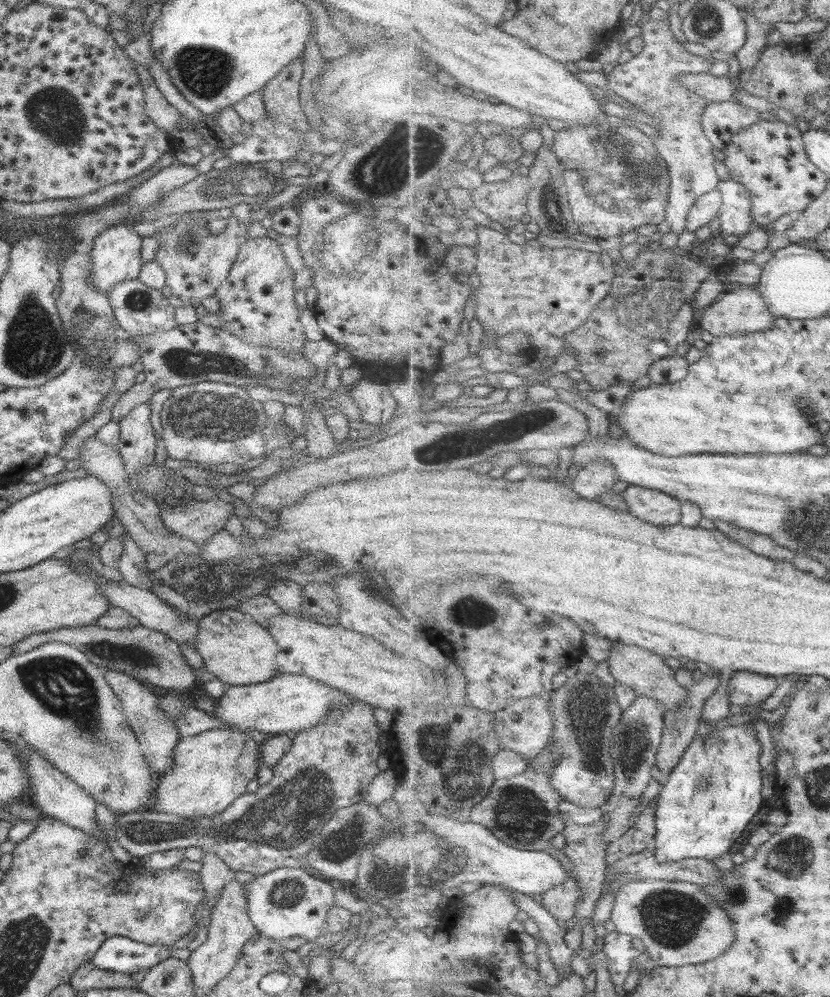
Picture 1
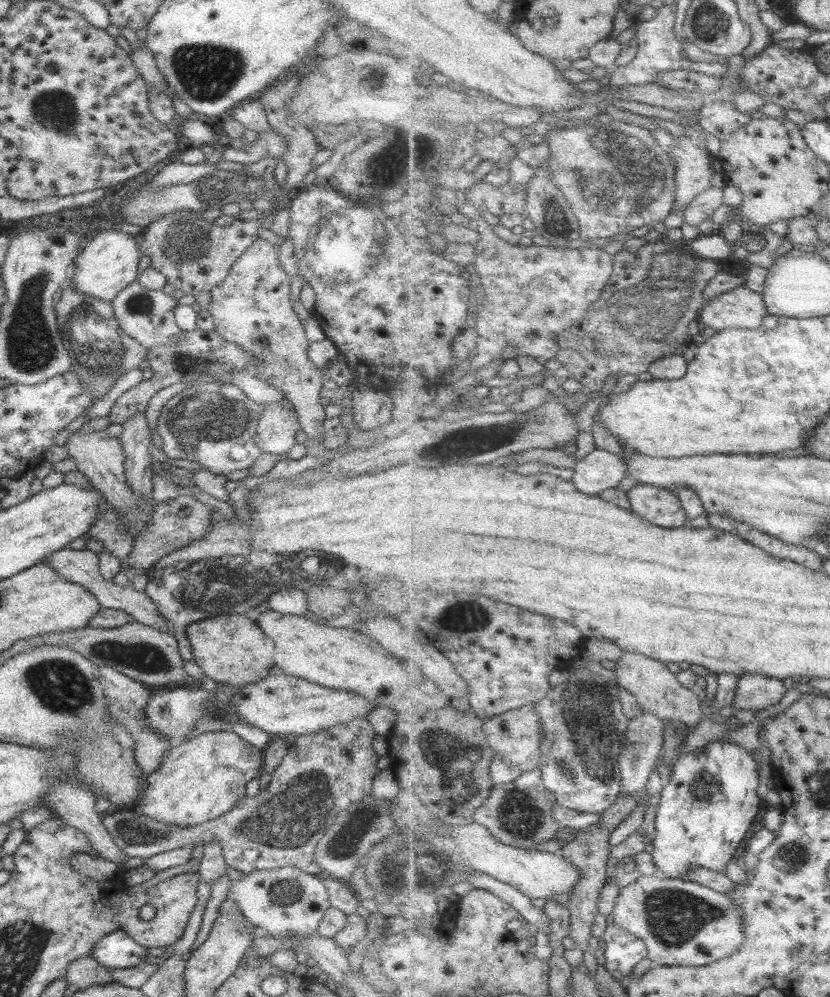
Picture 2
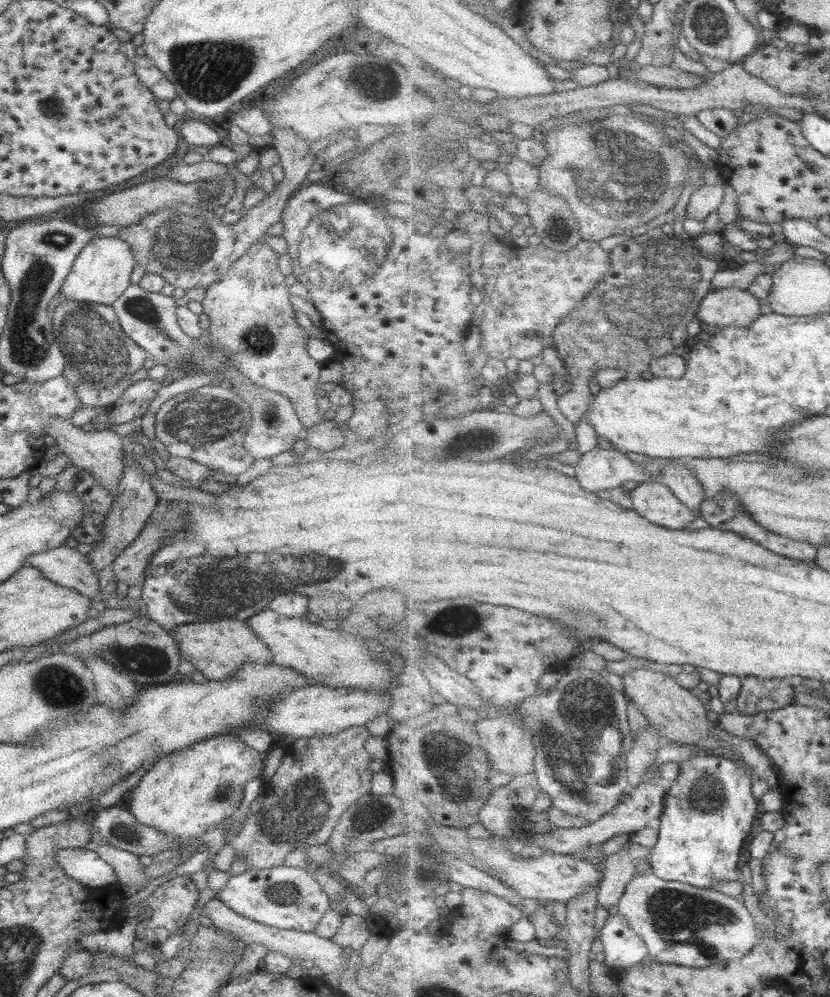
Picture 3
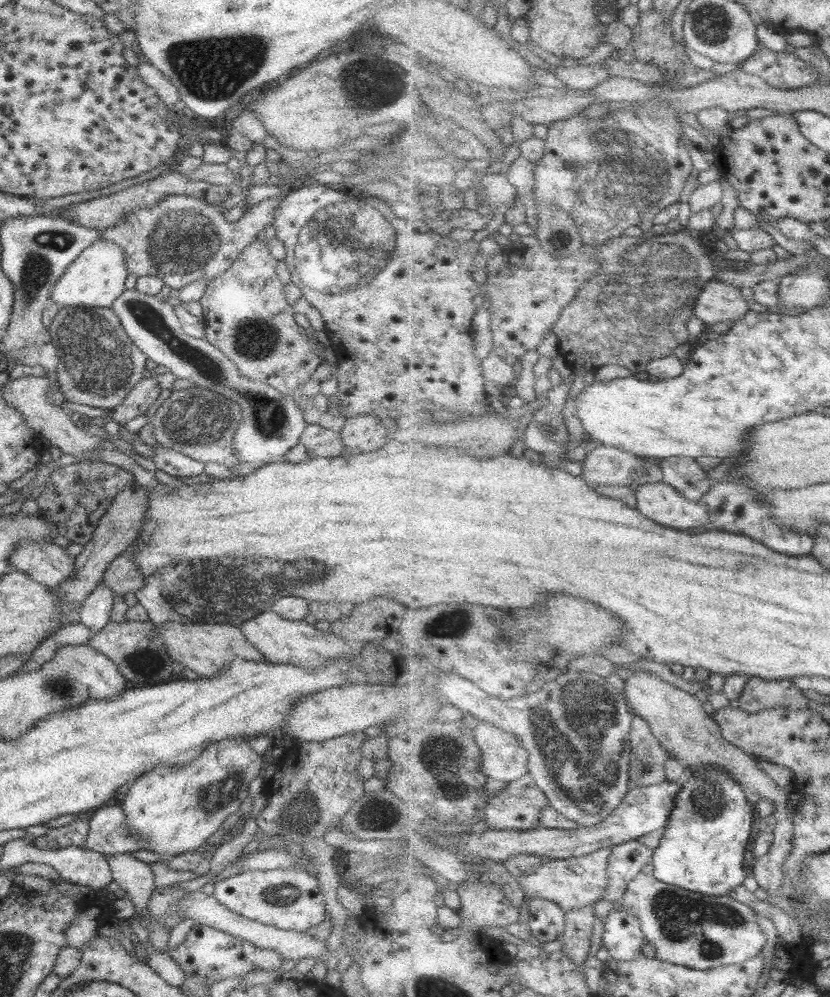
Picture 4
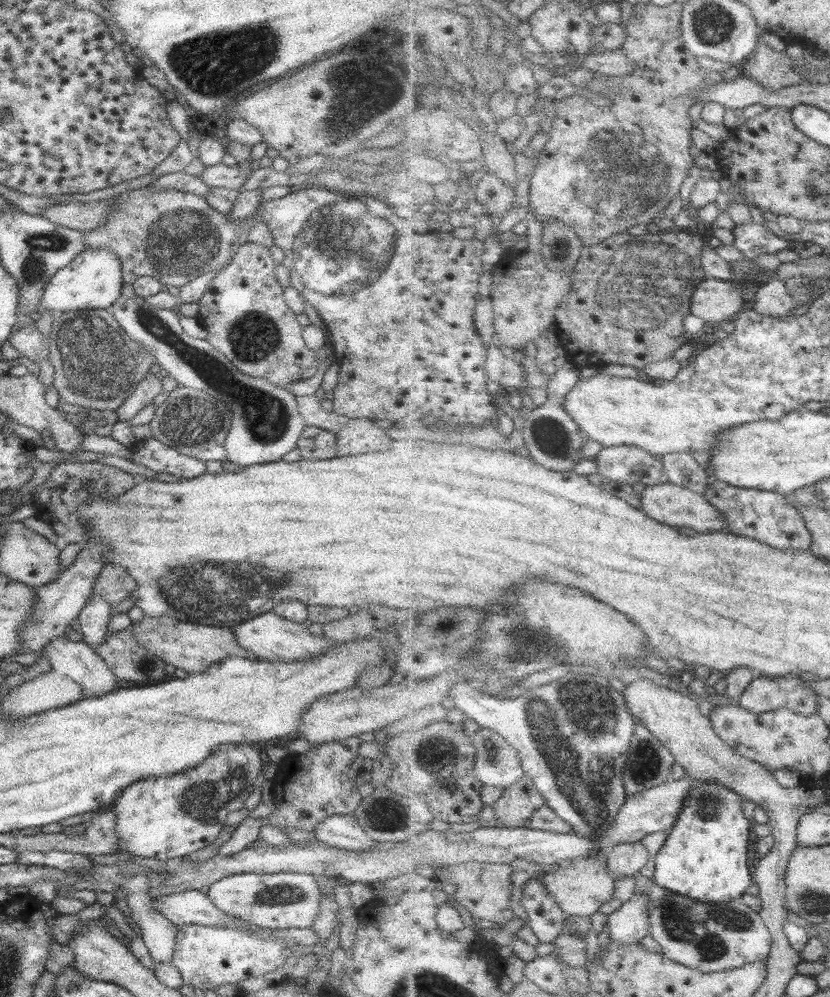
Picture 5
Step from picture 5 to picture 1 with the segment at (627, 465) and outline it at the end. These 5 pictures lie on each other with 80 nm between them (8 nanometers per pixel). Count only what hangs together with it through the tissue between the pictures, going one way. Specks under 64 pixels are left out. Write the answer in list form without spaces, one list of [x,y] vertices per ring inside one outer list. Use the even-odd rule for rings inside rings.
[[[591,462],[581,468],[570,482],[571,488],[579,496],[587,499],[599,499],[605,492],[610,492],[613,484],[617,484],[619,476],[611,462]]]

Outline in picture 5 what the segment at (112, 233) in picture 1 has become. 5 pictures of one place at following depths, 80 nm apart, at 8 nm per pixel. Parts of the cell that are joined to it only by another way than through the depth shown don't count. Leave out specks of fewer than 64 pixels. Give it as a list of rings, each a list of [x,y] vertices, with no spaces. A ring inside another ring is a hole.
[[[85,248],[69,264],[57,269],[40,292],[41,310],[52,310],[56,314],[77,309],[109,309],[120,297],[121,271],[117,257],[111,251]]]

